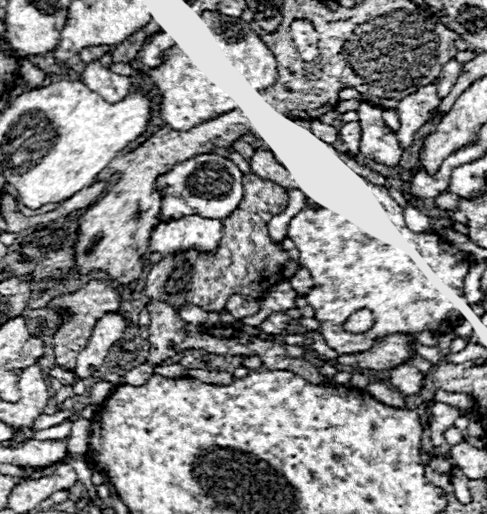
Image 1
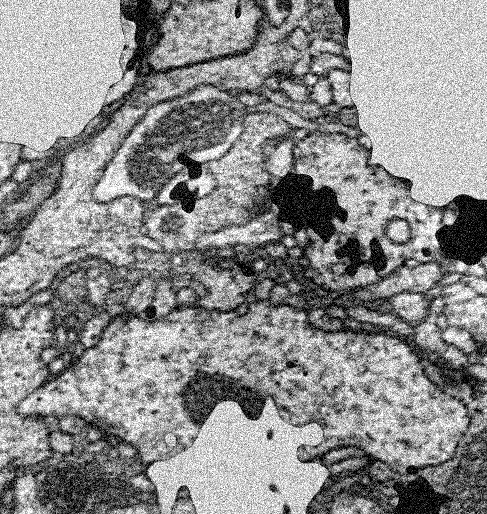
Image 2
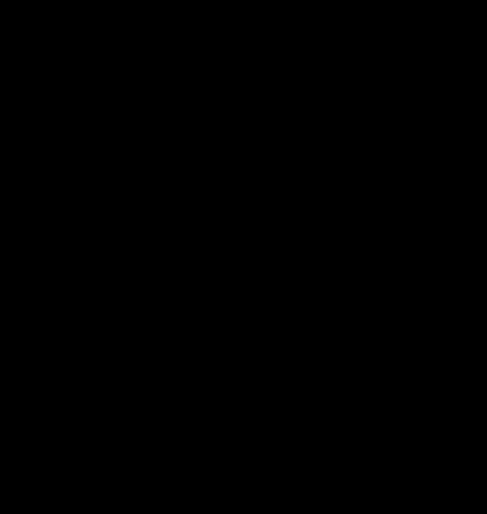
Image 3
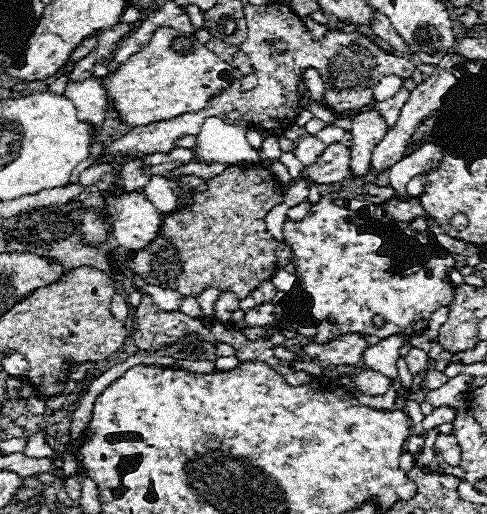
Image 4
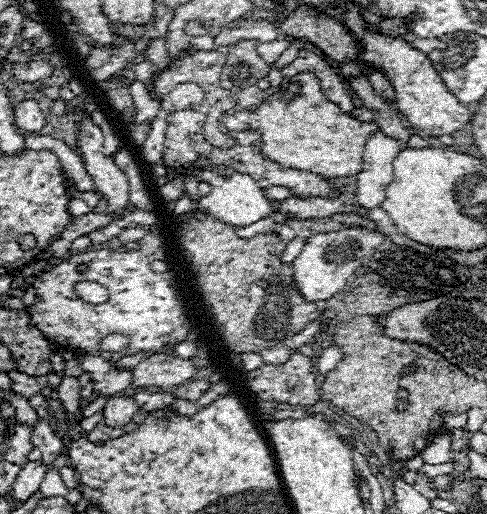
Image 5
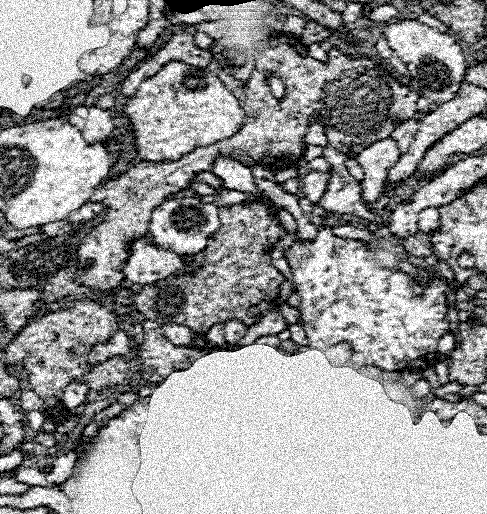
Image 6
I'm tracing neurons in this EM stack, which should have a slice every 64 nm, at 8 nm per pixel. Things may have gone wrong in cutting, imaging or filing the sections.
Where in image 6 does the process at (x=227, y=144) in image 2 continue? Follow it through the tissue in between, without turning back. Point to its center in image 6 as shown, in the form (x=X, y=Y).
(x=181, y=225)

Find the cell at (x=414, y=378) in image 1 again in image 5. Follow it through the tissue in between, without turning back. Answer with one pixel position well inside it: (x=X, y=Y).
(x=119, y=412)

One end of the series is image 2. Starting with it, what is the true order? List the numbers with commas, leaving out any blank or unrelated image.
2, 1, 6, 4, 5

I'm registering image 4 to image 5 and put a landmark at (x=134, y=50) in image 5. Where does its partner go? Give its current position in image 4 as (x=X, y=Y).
(x=326, y=3)

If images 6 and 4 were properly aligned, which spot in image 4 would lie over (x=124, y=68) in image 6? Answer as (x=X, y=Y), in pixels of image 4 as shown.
(x=117, y=35)

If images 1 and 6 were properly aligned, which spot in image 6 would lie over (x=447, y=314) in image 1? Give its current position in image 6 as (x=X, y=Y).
(x=424, y=351)

